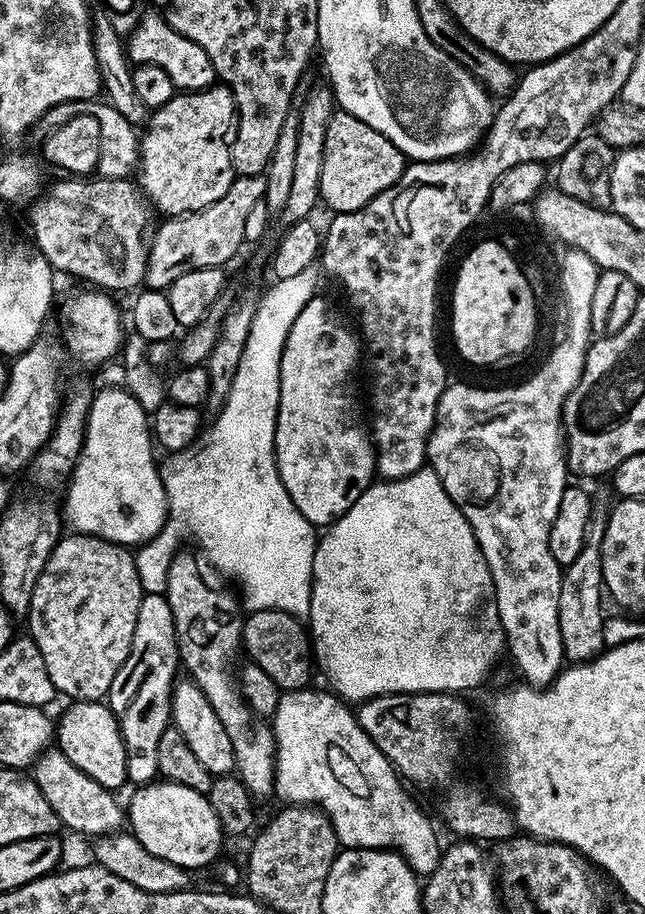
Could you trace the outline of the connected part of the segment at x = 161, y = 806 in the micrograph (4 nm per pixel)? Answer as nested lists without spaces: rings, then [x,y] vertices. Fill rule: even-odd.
[[[153,782],[137,787],[135,791],[132,801],[126,804],[126,824],[150,854],[158,854],[158,858],[166,858],[166,862],[189,870],[217,863],[222,846],[206,846],[206,842],[223,845],[226,837],[205,793],[167,782]]]

